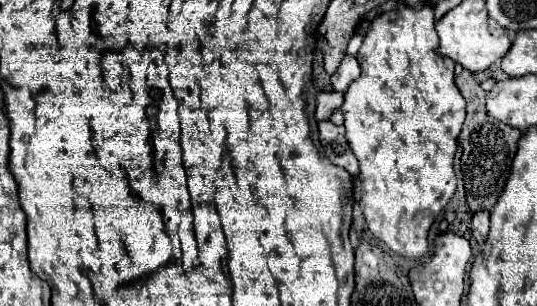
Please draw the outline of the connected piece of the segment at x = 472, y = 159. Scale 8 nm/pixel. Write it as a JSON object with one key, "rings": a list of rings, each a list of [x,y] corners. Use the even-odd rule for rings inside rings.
{"rings":[[[463,70],[455,84],[461,92],[461,96],[467,100],[467,118],[459,136],[459,142],[463,144],[463,156],[461,156],[461,170],[463,170],[463,182],[467,190],[467,206],[475,214],[479,210],[491,212],[499,194],[503,192],[503,186],[511,172],[511,162],[517,152],[517,142],[521,138],[521,130],[511,128],[507,124],[493,122],[485,112],[485,92],[481,84],[475,80],[475,76],[467,70]]]}

